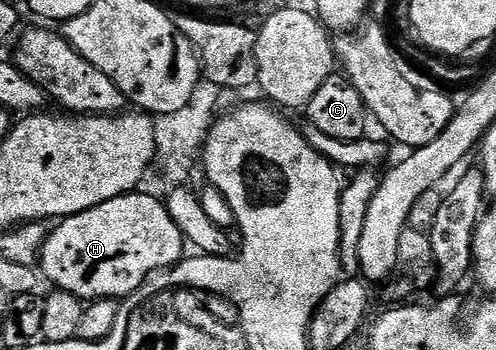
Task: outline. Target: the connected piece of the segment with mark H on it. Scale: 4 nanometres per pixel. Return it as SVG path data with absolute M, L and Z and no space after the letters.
M138 194L121 195L61 220L46 239L41 274L47 275L57 290L72 293L77 299L121 301L151 277L181 264L184 240L165 202Z

